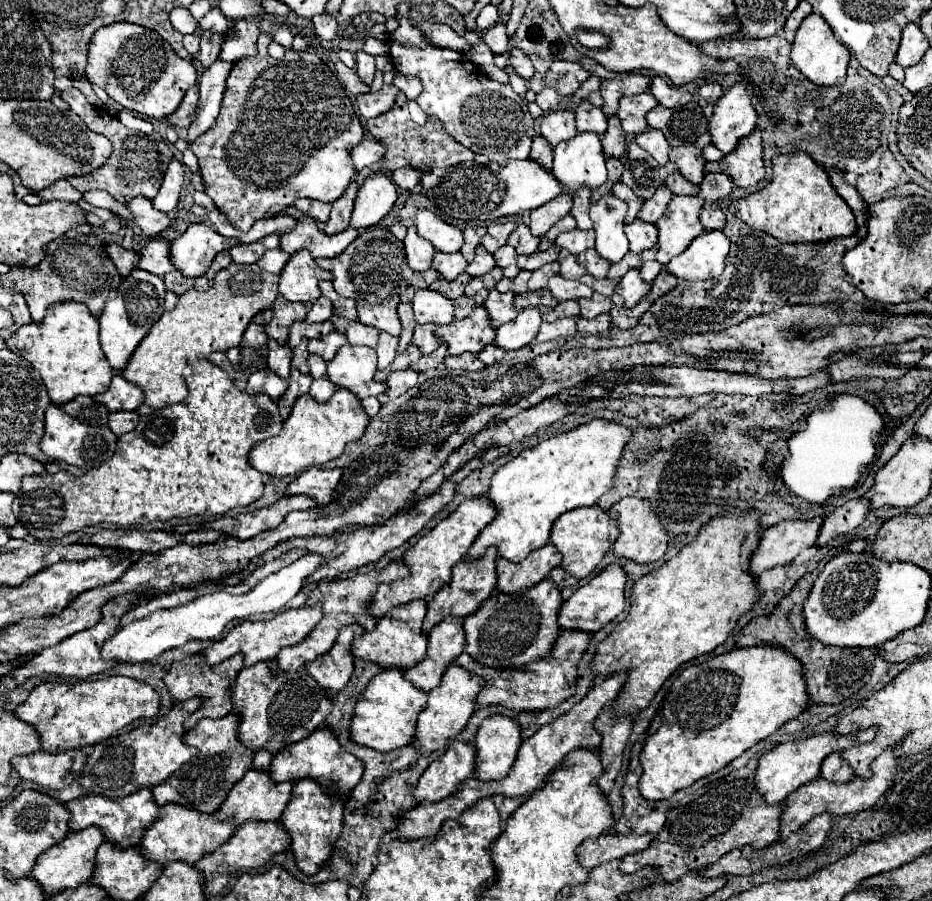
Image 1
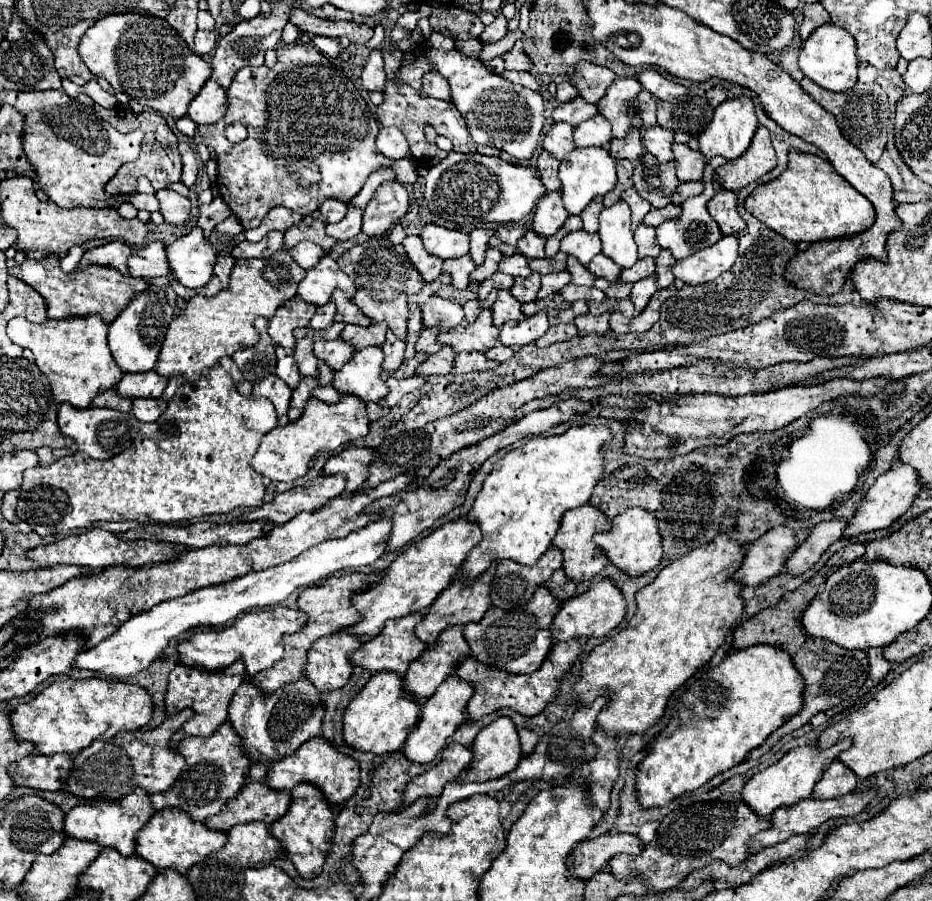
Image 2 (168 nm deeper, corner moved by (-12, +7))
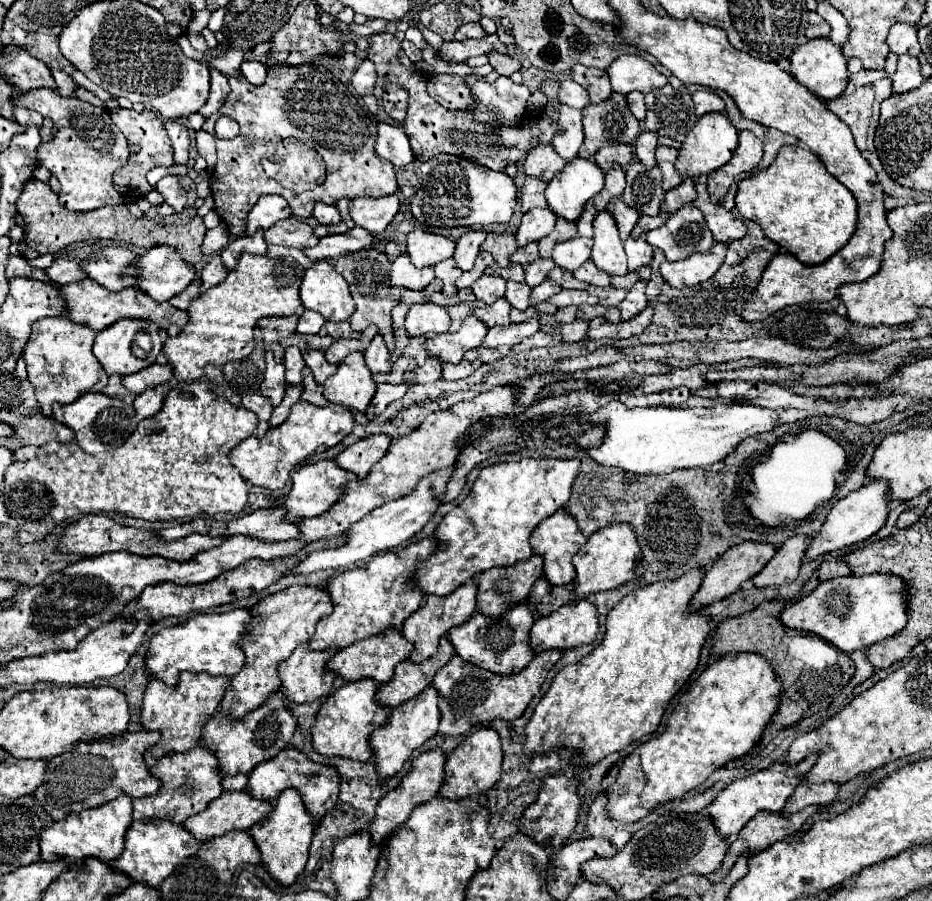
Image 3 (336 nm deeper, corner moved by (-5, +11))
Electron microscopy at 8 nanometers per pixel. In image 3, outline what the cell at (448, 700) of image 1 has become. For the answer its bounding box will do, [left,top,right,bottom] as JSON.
[369,686,441,780]

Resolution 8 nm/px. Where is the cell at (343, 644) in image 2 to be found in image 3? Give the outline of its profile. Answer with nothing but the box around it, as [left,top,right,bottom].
[279,642,333,704]

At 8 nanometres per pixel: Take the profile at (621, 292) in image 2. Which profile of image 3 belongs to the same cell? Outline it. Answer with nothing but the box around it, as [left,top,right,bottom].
[587,286,625,308]

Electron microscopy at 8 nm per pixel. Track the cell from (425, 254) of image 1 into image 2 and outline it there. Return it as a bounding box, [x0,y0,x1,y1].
[402,236,442,282]

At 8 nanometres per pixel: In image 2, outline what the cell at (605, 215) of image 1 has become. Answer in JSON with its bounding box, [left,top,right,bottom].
[598,200,638,268]

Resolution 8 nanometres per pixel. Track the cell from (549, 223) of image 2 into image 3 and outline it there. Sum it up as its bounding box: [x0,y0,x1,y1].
[515,208,557,246]

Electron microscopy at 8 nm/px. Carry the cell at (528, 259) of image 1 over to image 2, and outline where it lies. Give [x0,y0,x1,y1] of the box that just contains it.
[530,252,566,274]

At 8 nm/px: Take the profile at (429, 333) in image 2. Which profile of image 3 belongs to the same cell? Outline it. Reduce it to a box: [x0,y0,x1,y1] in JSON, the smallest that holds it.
[405,338,427,366]

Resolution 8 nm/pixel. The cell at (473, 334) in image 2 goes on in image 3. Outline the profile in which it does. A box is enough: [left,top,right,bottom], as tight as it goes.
[425,316,487,364]

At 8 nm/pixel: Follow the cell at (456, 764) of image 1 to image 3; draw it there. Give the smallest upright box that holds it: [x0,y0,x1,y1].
[369,748,445,844]

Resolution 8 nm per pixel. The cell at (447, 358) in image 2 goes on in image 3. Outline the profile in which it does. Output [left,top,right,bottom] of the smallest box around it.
[403,358,441,384]

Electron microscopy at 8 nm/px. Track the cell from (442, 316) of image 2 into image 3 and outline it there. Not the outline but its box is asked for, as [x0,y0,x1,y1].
[405,302,449,336]

